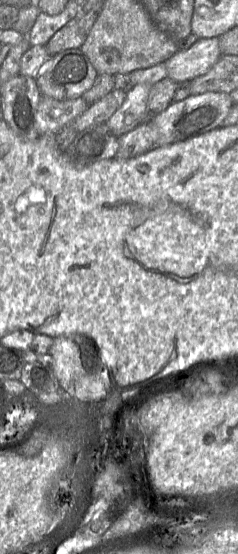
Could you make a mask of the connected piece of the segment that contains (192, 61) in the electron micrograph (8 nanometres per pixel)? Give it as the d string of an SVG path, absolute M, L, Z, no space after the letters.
M218 37L198 39L187 50L178 50L164 62L166 78L177 84L190 82L206 74L221 57Z

